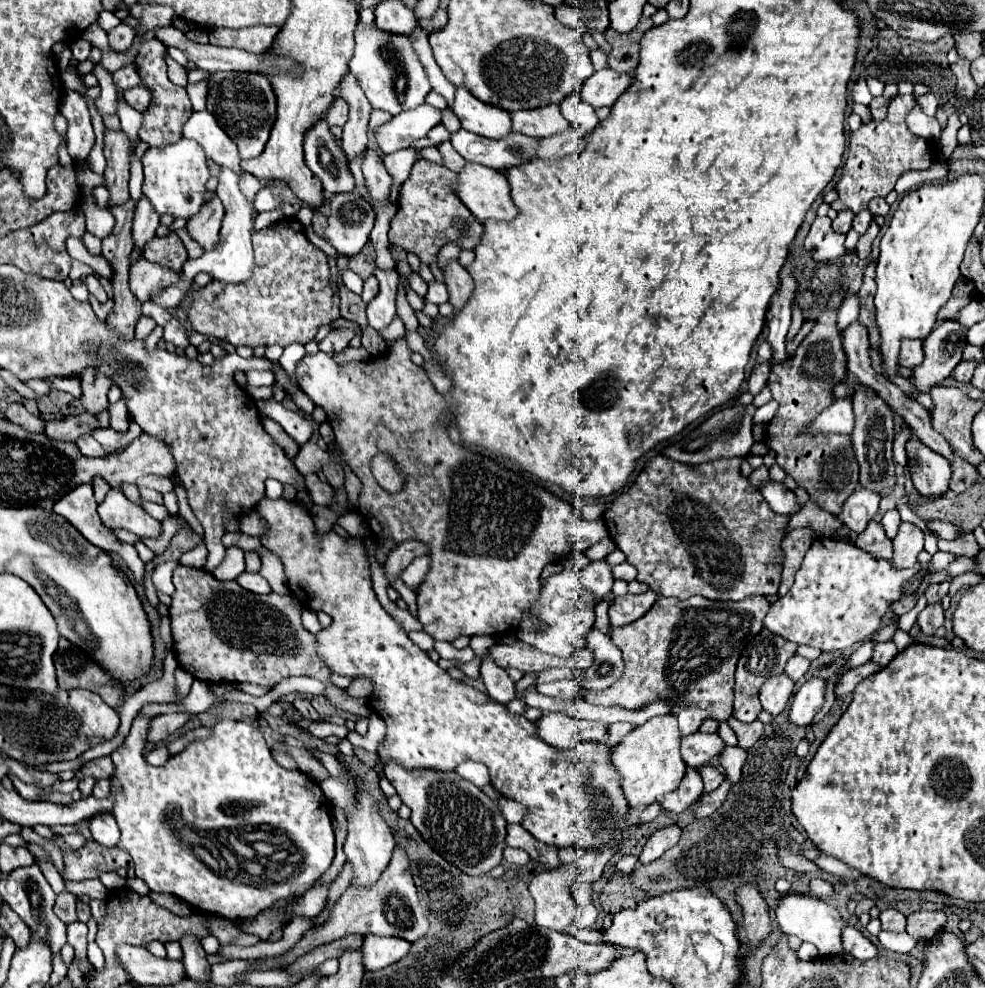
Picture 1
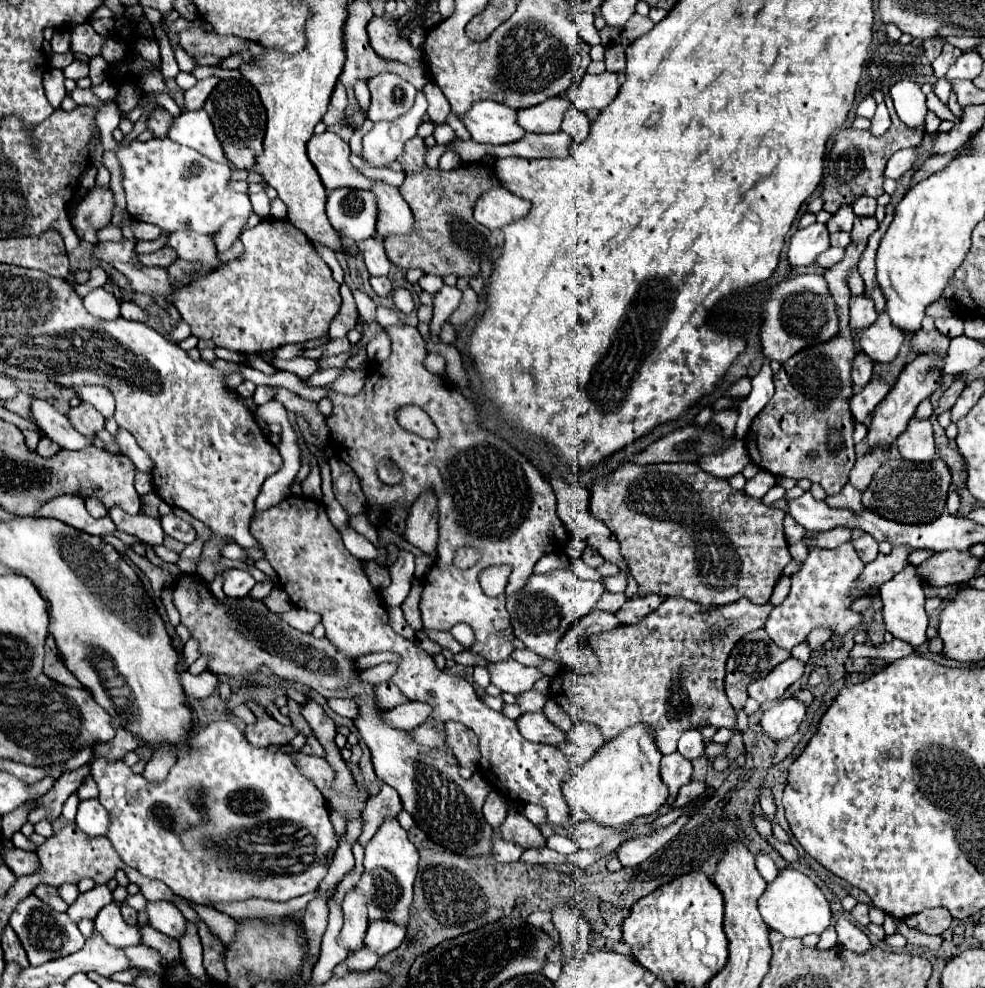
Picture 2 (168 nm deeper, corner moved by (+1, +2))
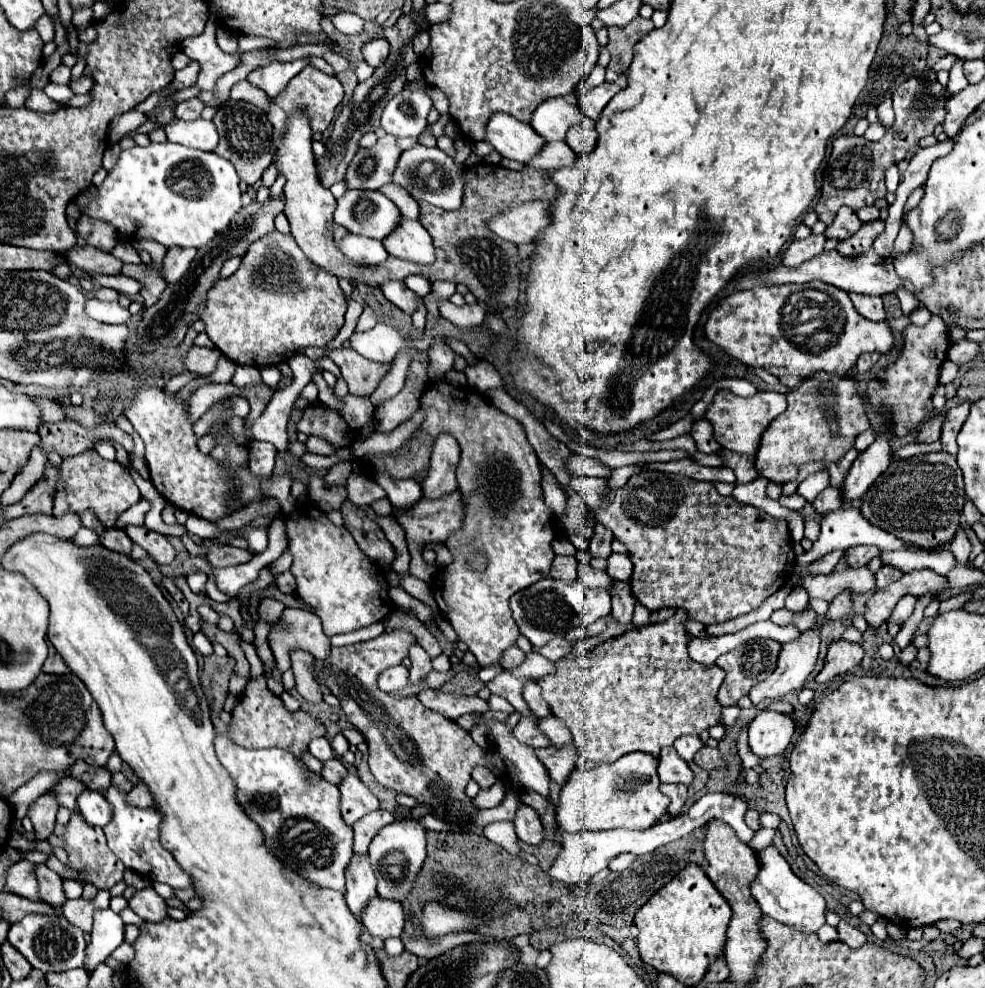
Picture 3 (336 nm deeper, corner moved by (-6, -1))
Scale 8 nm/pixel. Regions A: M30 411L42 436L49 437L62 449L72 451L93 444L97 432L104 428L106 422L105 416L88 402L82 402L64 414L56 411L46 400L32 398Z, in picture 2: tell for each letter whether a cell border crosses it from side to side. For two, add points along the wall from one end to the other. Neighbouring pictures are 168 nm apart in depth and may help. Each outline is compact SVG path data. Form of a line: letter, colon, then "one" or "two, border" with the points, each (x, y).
A: two, border (66, 414), (66, 418), (75, 429), (83, 435), (93, 438)

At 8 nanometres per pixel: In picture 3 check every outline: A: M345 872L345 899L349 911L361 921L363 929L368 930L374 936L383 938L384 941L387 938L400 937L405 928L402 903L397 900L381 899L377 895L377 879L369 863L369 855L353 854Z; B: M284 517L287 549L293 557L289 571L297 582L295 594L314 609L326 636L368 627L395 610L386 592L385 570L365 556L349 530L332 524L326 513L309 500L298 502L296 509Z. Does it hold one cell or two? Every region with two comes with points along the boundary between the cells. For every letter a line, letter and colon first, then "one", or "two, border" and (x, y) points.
A: two, border (376, 895), (362, 909), (359, 919)
B: one

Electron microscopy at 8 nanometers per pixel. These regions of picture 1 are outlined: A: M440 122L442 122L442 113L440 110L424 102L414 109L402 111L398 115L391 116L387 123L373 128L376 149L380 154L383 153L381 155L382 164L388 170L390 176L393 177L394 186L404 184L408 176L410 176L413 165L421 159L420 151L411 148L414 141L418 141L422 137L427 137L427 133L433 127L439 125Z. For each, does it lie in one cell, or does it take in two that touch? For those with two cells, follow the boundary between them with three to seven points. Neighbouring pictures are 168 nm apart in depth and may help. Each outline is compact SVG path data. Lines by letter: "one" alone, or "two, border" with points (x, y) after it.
A: two, border (410, 148), (406, 147), (383, 154)

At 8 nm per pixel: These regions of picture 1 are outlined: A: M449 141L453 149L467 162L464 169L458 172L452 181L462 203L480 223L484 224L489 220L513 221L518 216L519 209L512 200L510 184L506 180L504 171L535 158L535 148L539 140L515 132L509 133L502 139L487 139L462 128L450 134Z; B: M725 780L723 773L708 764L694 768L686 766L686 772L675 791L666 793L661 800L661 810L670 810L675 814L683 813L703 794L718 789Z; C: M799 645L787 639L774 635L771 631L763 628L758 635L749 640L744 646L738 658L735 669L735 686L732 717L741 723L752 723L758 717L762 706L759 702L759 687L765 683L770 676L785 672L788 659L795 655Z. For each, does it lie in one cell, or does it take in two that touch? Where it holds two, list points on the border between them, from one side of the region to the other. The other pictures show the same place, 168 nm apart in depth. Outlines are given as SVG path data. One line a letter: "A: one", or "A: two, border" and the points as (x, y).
A: two, border (467, 162), (478, 162), (503, 172)
B: two, border (696, 768), (695, 771), (702, 781), (701, 791), (703, 793)
C: one

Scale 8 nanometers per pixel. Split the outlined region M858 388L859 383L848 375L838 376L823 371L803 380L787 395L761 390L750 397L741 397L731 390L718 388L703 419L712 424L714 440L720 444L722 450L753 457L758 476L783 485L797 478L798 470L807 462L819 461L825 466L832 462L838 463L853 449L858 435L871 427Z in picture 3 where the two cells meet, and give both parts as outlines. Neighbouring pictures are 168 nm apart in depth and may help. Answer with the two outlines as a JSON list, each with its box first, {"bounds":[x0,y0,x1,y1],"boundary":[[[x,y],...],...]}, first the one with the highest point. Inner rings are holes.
[{"bounds":[754,371,871,485],"boundary":[[[821,371],[811,376],[810,379],[803,380],[797,388],[790,390],[786,395],[786,410],[772,420],[762,433],[760,448],[757,449],[754,457],[757,475],[767,478],[769,482],[783,485],[797,478],[798,470],[807,462],[819,461],[825,466],[832,462],[838,463],[850,449],[853,449],[858,435],[871,427],[858,388],[859,383],[848,375],[838,376]]]},{"bounds":[703,388,787,457],"boundary":[[[718,388],[712,403],[706,408],[703,419],[712,424],[714,440],[720,444],[722,450],[730,450],[737,454],[747,454],[755,457],[760,448],[762,433],[787,408],[785,394],[773,391],[756,391],[750,397],[741,397],[731,390]]]}]

